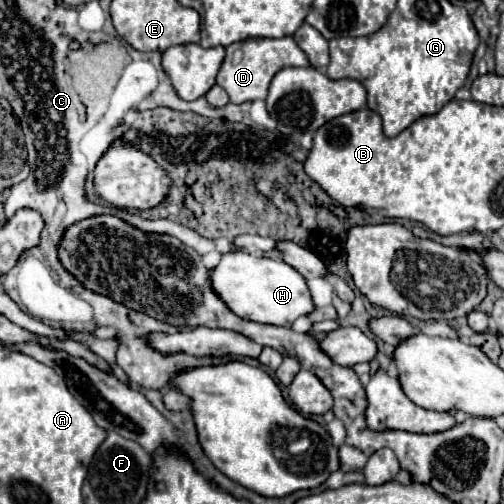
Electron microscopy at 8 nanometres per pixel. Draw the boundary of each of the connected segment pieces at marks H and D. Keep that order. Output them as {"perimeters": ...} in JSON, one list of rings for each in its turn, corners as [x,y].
{"perimeters":[[[[247,251],[221,253],[219,265],[209,273],[211,289],[241,319],[269,325],[291,325],[297,317],[313,311],[305,279],[285,261],[255,257]]],[[[293,37],[281,39],[247,39],[227,47],[227,57],[219,69],[217,85],[221,85],[233,103],[245,103],[265,99],[269,83],[283,67],[307,67],[309,59],[293,41]]]]}

